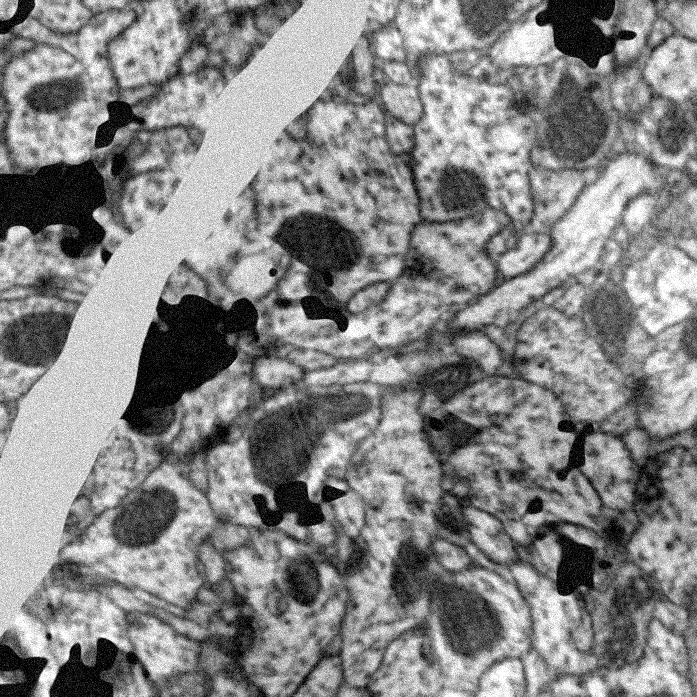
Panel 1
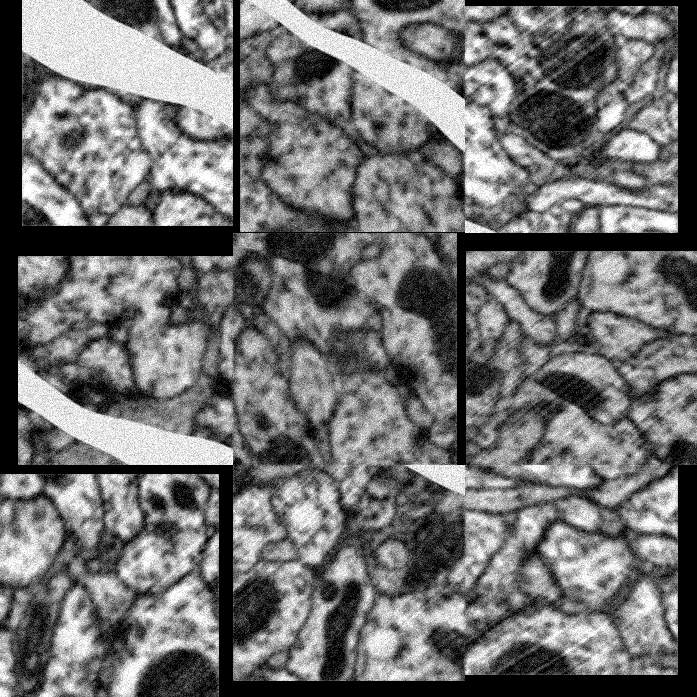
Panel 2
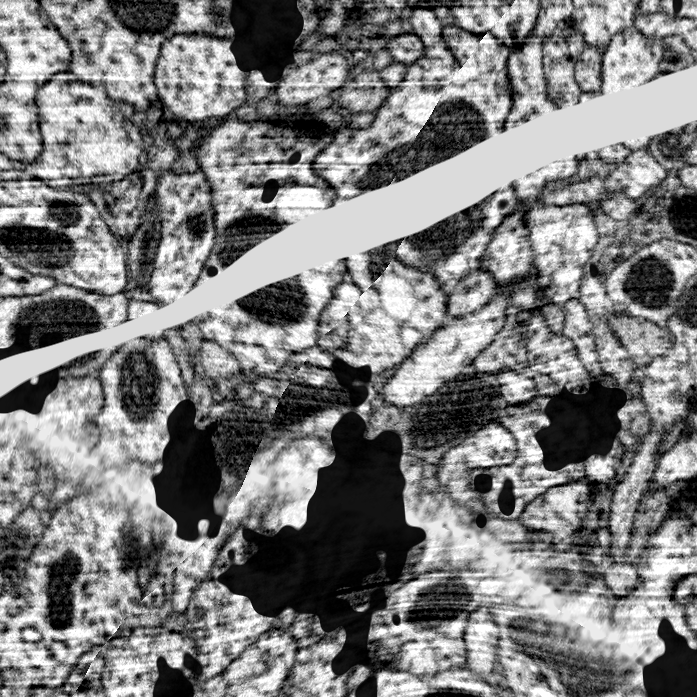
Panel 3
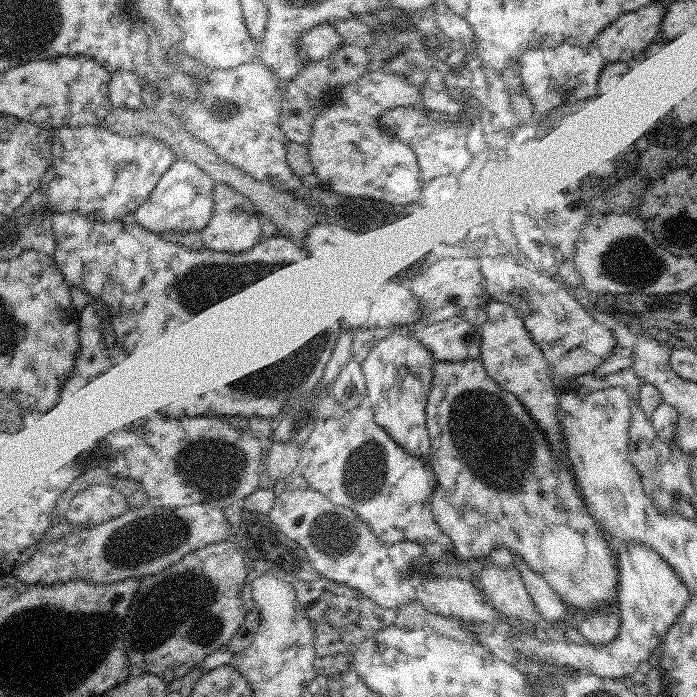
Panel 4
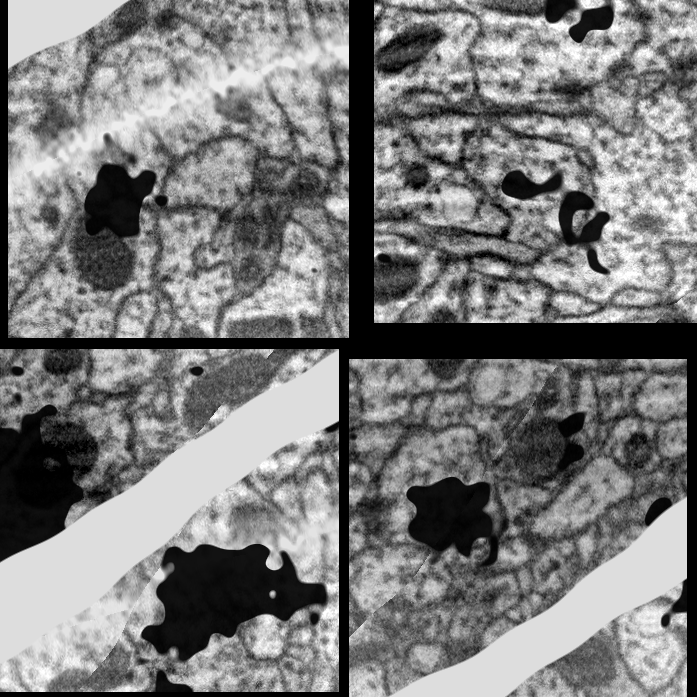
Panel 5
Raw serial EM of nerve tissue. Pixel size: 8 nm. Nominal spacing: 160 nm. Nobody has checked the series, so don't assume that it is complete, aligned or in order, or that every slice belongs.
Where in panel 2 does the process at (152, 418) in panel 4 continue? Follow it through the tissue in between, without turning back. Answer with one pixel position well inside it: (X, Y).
(589, 567)

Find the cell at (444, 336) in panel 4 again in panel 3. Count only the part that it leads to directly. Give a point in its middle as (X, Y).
(478, 289)

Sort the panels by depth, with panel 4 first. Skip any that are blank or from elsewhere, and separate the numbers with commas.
4, 3, 1, 5, 2

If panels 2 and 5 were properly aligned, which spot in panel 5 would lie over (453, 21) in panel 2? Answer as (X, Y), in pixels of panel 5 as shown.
(563, 29)

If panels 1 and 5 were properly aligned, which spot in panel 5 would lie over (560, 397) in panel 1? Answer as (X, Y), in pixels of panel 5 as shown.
(223, 40)

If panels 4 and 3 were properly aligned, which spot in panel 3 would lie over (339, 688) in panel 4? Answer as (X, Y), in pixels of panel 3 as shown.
(116, 62)

